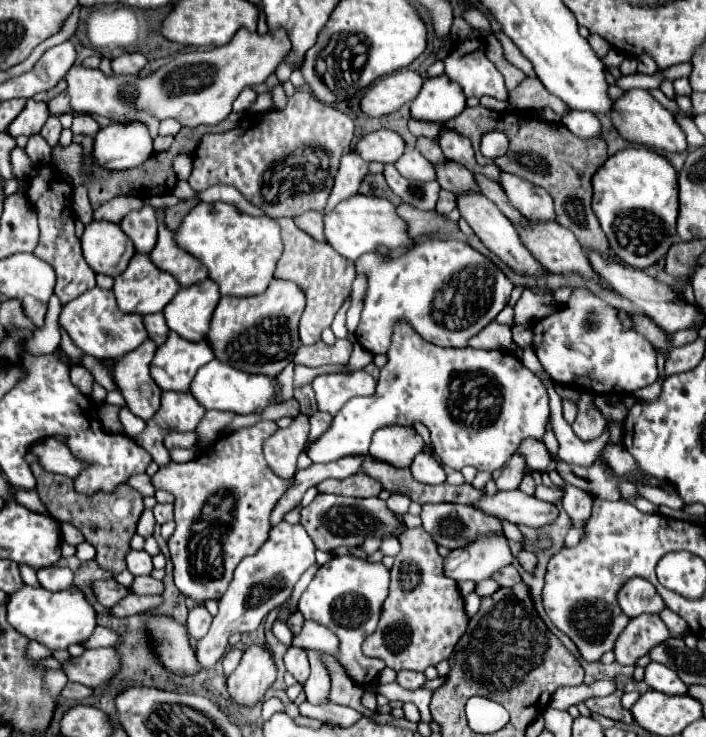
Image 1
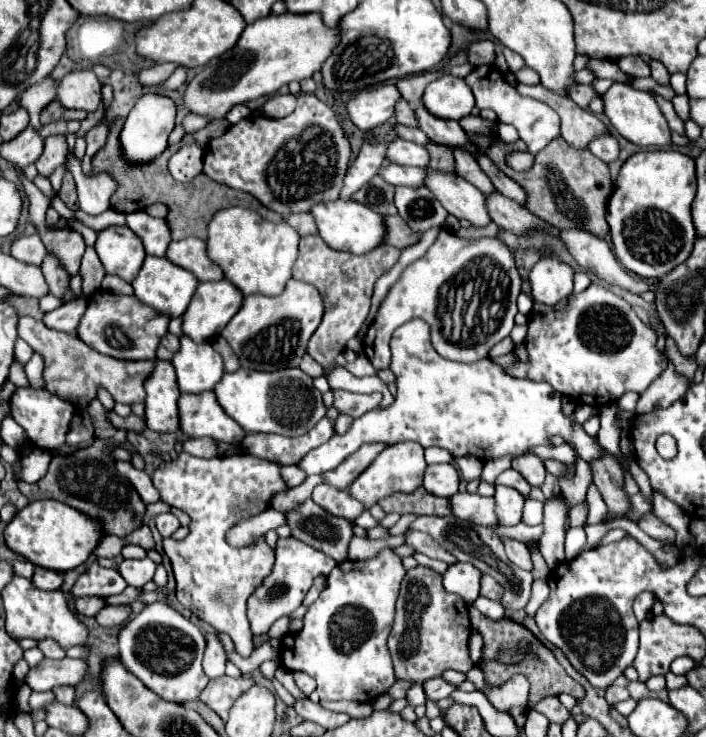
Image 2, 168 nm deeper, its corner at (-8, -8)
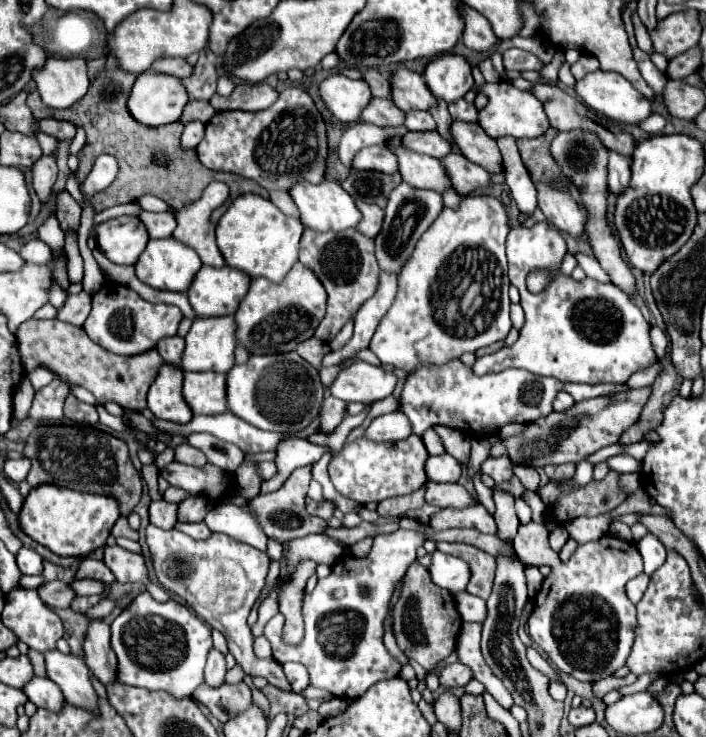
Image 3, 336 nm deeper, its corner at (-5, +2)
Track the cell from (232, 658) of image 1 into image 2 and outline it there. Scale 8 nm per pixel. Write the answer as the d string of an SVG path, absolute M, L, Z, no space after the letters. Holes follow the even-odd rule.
M220 676L208 682L208 686L202 690L200 700L208 704L222 720L226 720L230 706L234 700L246 692L254 680L250 676L240 676L240 678L230 678L230 676Z

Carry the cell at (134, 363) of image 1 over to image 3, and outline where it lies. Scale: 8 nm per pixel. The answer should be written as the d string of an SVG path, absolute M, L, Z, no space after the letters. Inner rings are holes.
M163 364L159 376L149 388L149 410L161 418L175 424L187 424L193 418L191 408L187 406L183 394L183 372L175 366Z

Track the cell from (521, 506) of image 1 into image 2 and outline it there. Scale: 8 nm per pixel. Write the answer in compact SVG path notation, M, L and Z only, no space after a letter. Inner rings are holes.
M458 492L454 498L450 498L450 504L454 504L452 514L460 516L462 520L472 520L474 524L482 524L482 526L498 526L494 498Z

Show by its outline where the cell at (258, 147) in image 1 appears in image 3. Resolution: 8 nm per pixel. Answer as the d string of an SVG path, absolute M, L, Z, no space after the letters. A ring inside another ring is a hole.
M297 86L283 90L267 110L261 112L241 112L241 110L227 110L215 112L215 116L205 124L205 136L197 146L197 154L203 166L209 170L223 170L233 172L245 178L255 180L265 190L289 190L295 182L307 180L317 184L323 180L325 174L325 160L327 160L327 132L321 114L317 112L311 96Z

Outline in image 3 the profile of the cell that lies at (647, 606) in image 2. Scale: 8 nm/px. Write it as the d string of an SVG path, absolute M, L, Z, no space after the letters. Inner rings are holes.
M639 574L637 578L629 580L625 584L625 592L627 592L627 598L637 604L641 598L643 598L643 592L647 590L647 584L649 584L649 576L647 574Z

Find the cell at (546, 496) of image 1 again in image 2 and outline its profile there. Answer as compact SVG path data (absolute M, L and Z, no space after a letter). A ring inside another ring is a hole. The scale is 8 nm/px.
M528 498L526 504L524 504L524 516L522 516L522 522L530 524L530 526L542 524L542 510L544 510L544 502L538 502L538 500Z

